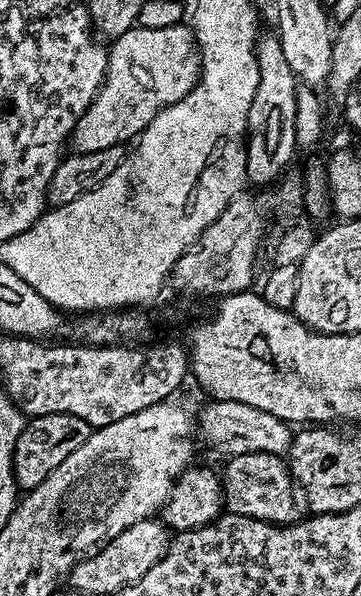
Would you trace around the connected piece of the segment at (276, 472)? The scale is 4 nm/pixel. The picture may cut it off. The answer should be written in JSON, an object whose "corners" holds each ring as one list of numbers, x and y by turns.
{"corners":[[248,452,233,455,222,470,222,503,231,514,254,517,267,523,295,523,298,491,288,464,274,452]]}

